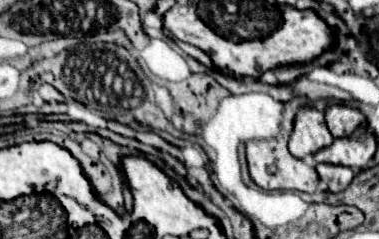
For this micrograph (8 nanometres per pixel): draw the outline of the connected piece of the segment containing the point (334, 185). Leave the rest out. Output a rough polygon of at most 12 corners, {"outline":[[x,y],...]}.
{"outline":[[329,163],[315,165],[319,179],[331,193],[343,191],[353,169]]}

